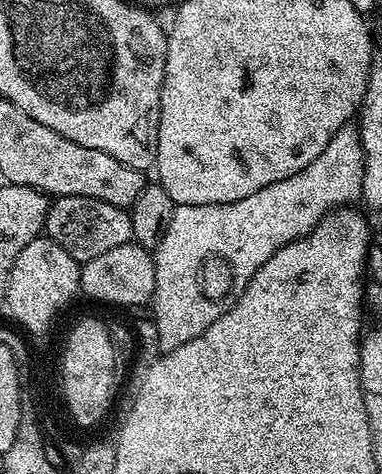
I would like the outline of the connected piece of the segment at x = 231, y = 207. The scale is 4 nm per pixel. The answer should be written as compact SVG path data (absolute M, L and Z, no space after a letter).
M347 123L332 135L328 147L304 167L304 171L296 171L296 175L288 175L288 179L280 179L276 183L268 183L268 187L260 187L248 199L236 199L236 203L212 203L211 205L179 205L172 215L172 223L168 223L168 231L164 231L164 239L160 239L157 249L153 250L154 270L156 271L156 287L152 298L154 305L154 329L158 332L158 345L162 353L176 351L188 339L196 339L222 313L227 313L231 305L248 287L252 275L280 247L301 237L310 236L311 231L325 217L336 209L350 207L362 195L364 183L364 159L362 144L357 128Z

